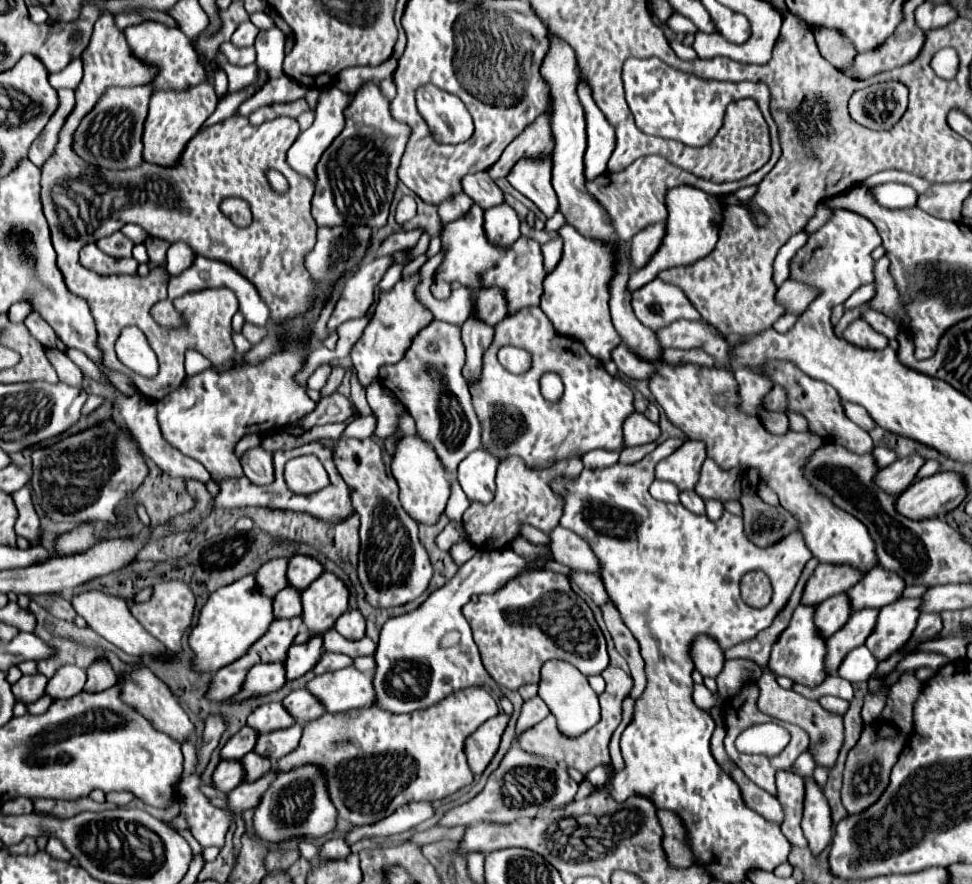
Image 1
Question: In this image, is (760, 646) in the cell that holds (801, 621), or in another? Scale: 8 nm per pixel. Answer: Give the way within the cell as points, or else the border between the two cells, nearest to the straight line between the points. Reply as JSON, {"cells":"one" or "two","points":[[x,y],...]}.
{"cells":"two","points":[[767,670],[772,646],[779,638],[779,635],[788,627],[792,614],[799,605]]}

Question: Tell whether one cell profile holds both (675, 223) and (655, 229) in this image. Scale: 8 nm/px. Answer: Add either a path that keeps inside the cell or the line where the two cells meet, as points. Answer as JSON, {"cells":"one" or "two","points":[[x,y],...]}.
{"cells":"two","points":[[632,271],[640,270],[640,268],[646,266],[650,258],[658,251],[665,234],[665,222]]}

